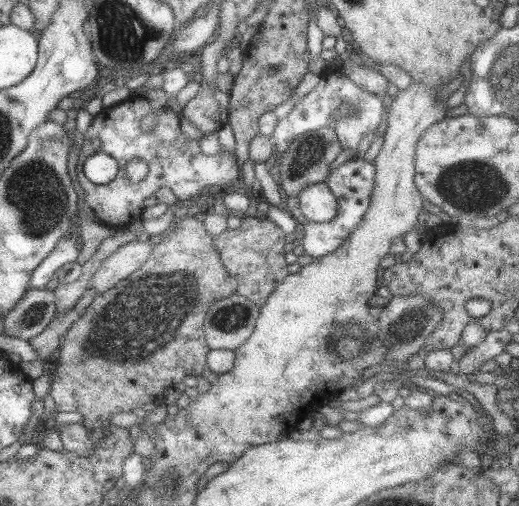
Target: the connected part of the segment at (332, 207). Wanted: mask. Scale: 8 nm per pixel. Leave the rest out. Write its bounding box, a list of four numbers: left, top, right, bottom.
[298,183,338,223]

